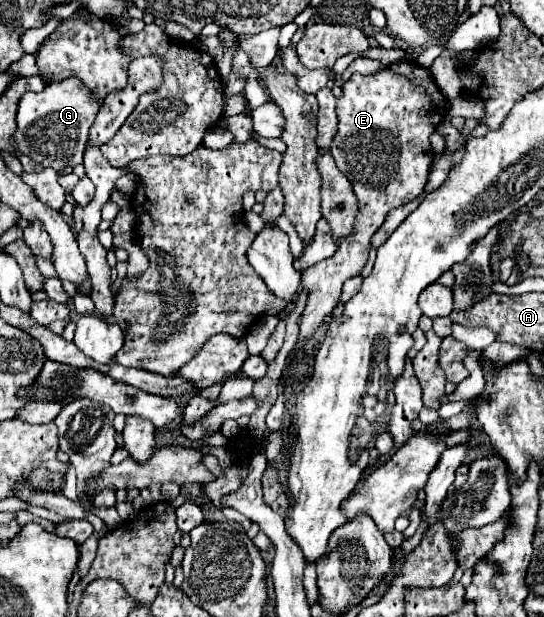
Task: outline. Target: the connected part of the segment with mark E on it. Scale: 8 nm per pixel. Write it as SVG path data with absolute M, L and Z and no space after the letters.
M415 61L389 65L377 75L353 73L343 83L343 95L337 101L339 131L331 145L331 155L339 171L351 181L357 197L357 215L351 233L341 241L339 251L305 269L301 287L307 291L305 311L299 317L299 337L295 349L301 349L315 335L323 319L335 309L341 287L347 279L361 275L371 249L373 233L383 225L387 213L407 205L425 189L433 149L429 135L435 131L447 111L447 99L429 79L427 71Z

